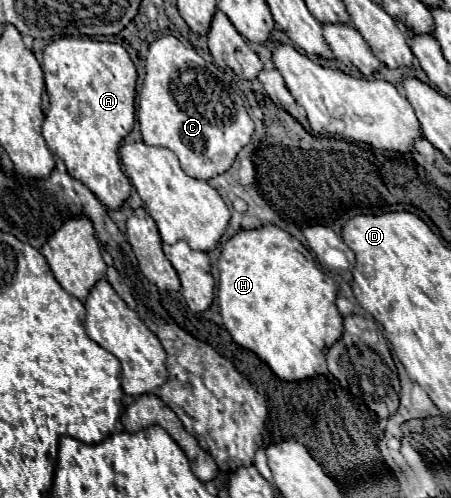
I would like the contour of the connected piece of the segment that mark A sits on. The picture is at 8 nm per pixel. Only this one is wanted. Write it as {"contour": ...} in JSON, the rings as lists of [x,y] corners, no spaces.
{"contour":[[[60,37],[44,47],[42,69],[50,97],[50,111],[42,125],[48,147],[66,163],[68,173],[82,181],[108,209],[120,207],[132,191],[120,169],[118,147],[134,125],[134,63],[118,43]]]}

